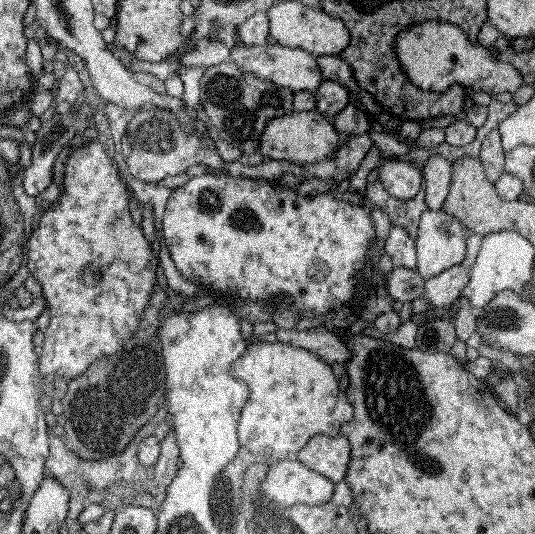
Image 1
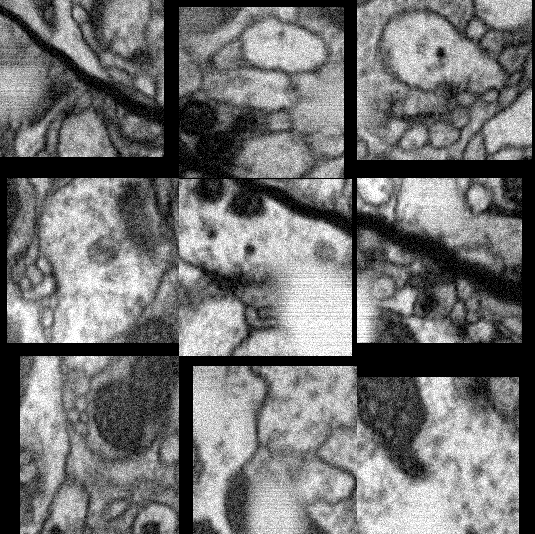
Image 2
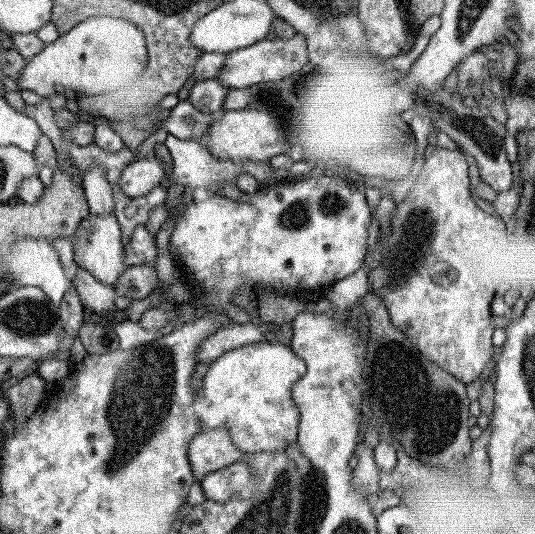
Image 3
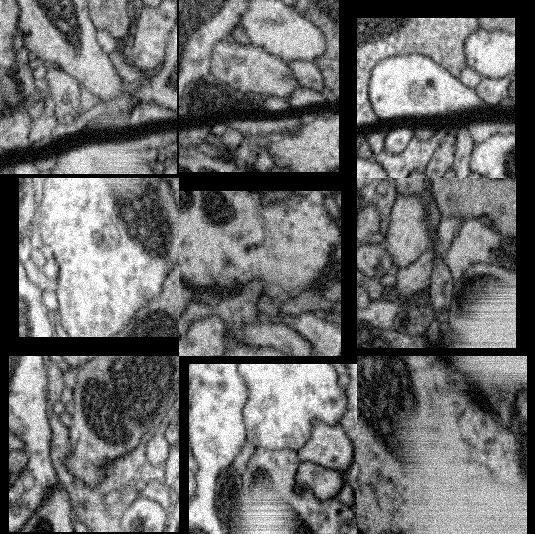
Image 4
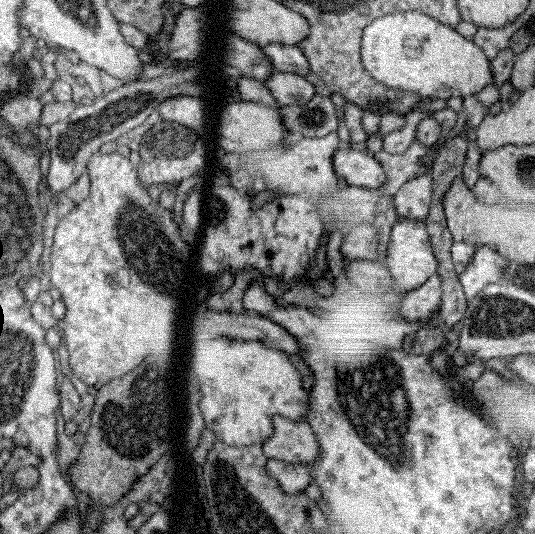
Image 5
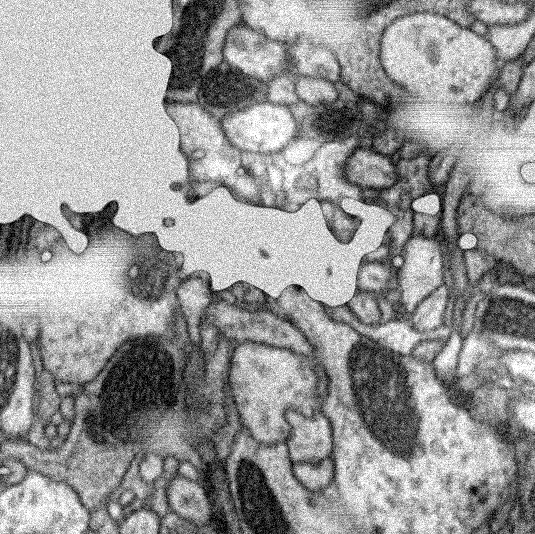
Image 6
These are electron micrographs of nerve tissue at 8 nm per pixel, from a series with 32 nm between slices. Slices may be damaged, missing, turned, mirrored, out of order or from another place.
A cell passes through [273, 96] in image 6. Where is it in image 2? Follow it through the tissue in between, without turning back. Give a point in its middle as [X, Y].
[279, 121]

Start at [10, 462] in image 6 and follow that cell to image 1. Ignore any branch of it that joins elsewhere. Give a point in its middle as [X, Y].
[4, 476]

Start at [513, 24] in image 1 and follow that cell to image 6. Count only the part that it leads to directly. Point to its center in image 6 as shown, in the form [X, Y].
[486, 10]

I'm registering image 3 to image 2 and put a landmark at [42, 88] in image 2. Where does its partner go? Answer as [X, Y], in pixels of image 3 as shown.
[483, 121]

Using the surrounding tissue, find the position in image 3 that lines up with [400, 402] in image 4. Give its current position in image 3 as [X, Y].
[124, 411]

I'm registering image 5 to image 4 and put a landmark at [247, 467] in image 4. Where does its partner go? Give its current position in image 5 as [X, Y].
[210, 462]

